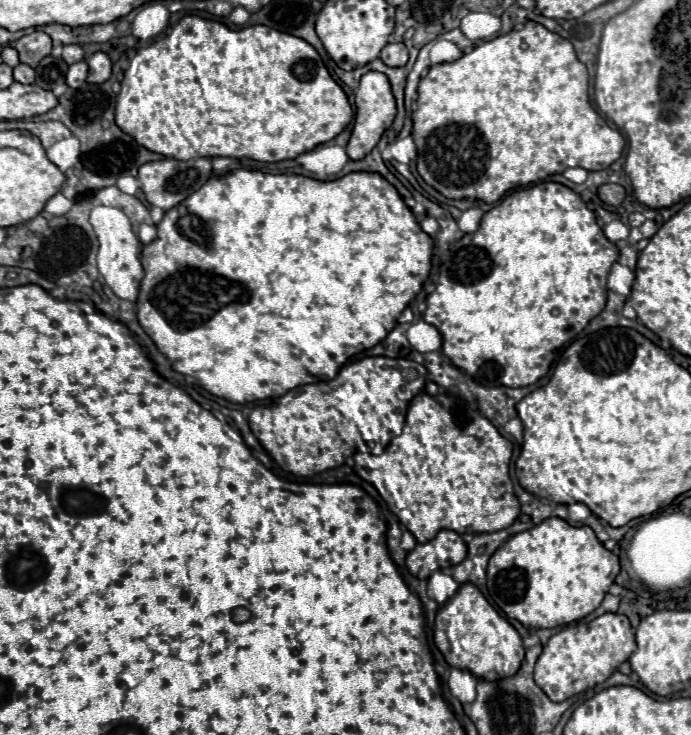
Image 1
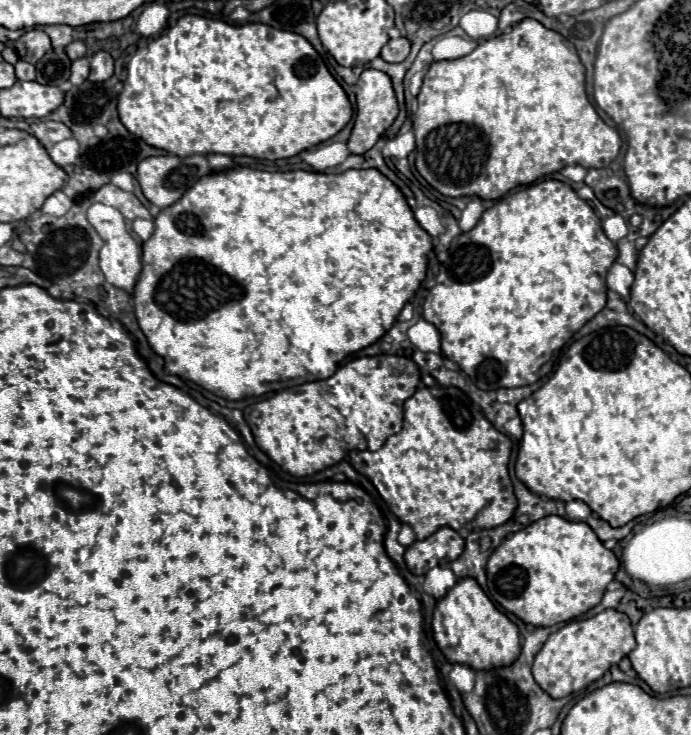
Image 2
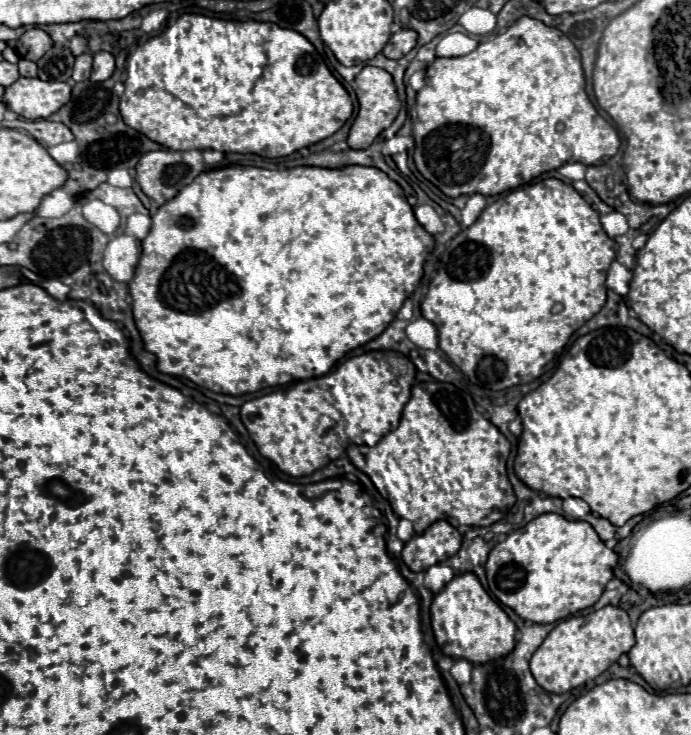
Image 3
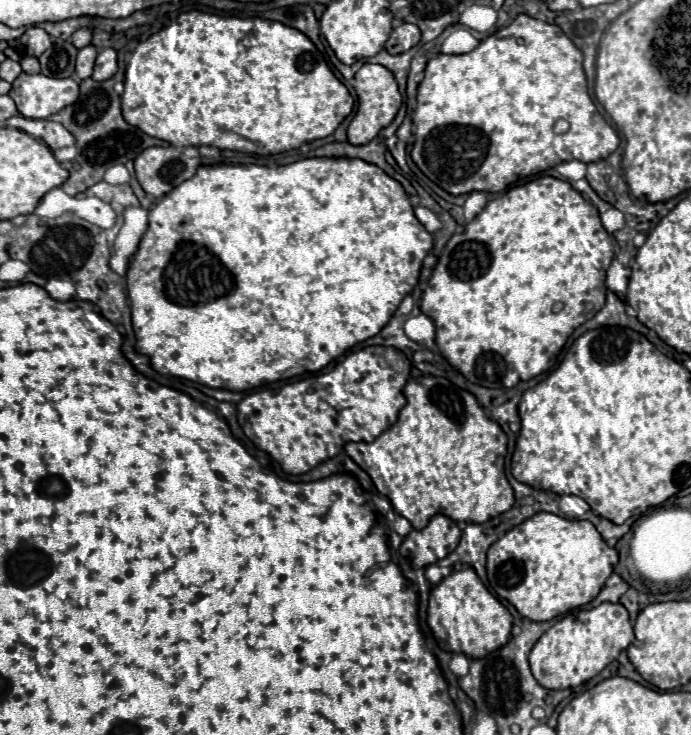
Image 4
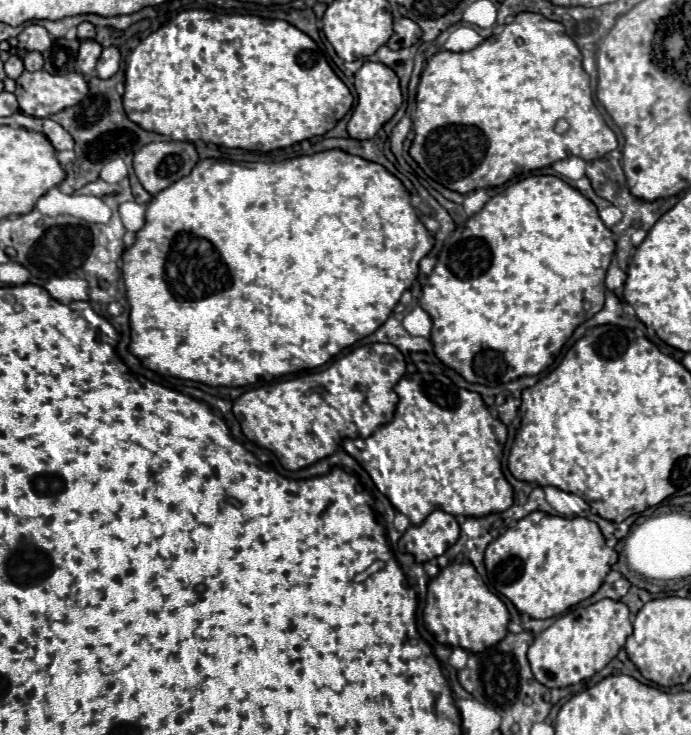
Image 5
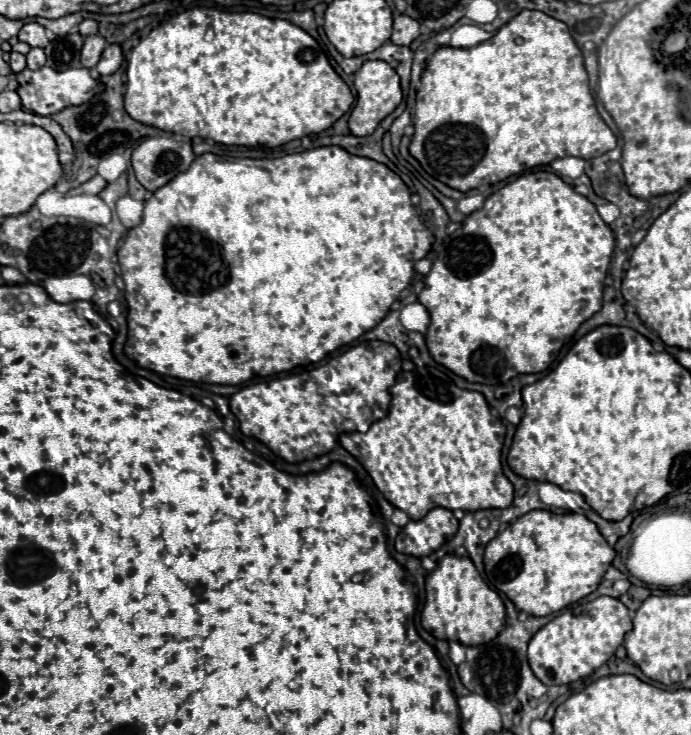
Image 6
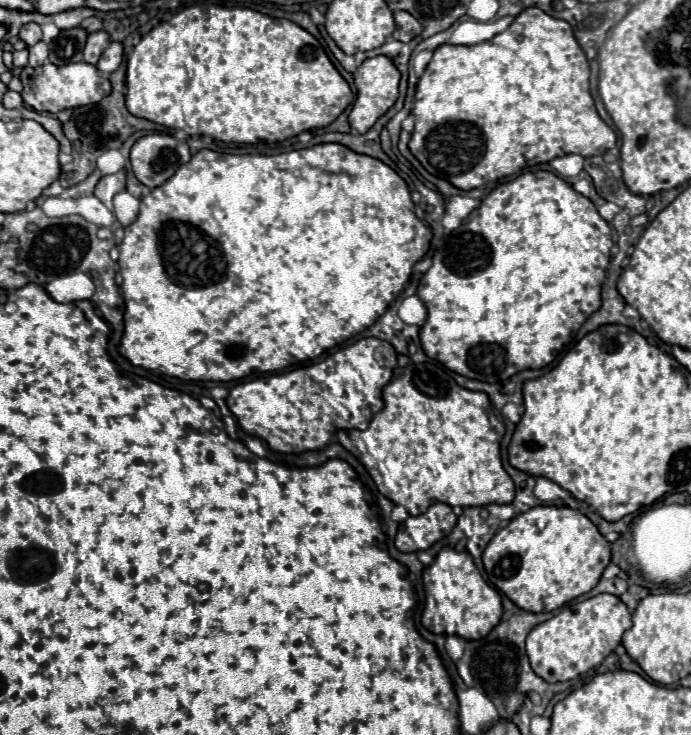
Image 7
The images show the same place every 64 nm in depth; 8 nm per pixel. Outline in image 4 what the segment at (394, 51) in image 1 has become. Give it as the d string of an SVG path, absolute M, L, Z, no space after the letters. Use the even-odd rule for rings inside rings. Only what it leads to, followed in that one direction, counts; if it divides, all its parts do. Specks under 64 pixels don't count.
M402 22L390 34L390 38L386 42L386 50L390 54L402 54L402 52L410 50L412 46L416 46L418 42L420 42L420 28L416 24Z

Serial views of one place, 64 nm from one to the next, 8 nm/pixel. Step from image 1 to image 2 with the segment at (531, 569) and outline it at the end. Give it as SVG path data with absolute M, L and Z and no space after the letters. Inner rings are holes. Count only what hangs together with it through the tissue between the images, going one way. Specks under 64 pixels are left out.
M544 516L530 526L510 534L492 552L486 566L488 592L494 602L516 614L522 622L534 626L554 626L564 624L594 608L602 600L606 586L614 580L618 566L620 562L616 554L598 540L594 530L586 522L570 522L562 516Z

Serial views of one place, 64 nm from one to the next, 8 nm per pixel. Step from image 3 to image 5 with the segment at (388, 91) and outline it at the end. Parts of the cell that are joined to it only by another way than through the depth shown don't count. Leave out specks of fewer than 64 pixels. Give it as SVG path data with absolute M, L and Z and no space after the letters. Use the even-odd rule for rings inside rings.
M364 62L364 66L354 74L354 88L358 94L358 104L352 112L352 118L348 120L348 134L356 140L368 140L372 138L384 122L388 122L398 106L402 106L402 92L400 92L400 80L394 74L392 68L388 68L382 62Z

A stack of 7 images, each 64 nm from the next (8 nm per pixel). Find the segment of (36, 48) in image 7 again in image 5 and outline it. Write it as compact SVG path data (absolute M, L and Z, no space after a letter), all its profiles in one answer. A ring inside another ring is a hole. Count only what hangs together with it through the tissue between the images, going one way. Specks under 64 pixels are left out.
M28 52L26 58L24 58L24 68L30 70L30 72L42 70L42 64L44 64L44 60L42 60L40 52Z

